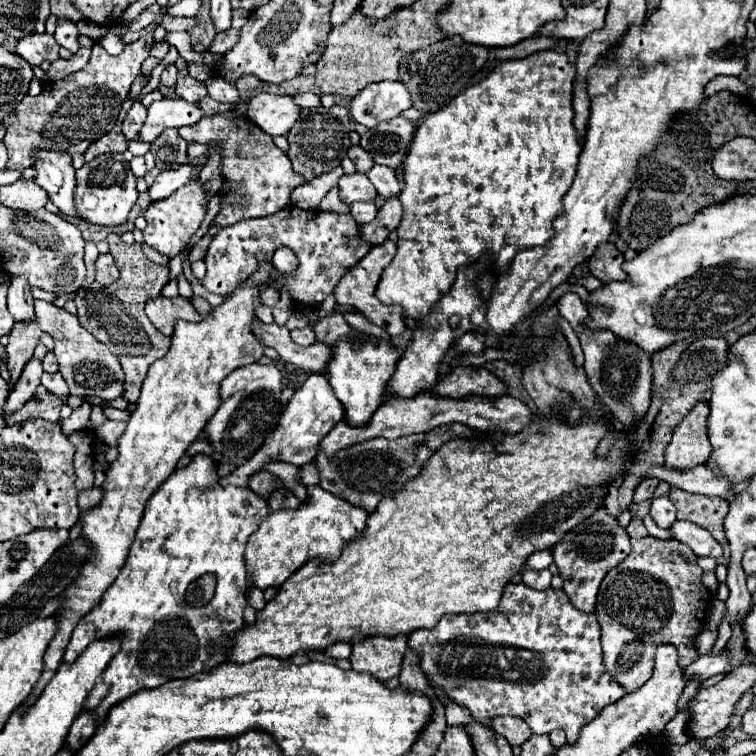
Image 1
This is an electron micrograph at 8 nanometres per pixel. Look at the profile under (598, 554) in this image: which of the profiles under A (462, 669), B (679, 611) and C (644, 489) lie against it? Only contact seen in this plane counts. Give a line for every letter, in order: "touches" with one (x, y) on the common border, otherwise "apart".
A: touches (572, 604)
B: touches (612, 568)
C: apart

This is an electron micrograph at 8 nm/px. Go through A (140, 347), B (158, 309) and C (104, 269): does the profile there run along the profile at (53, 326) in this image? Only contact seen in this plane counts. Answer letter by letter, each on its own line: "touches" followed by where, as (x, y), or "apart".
A: touches (108, 348)
B: apart
C: apart

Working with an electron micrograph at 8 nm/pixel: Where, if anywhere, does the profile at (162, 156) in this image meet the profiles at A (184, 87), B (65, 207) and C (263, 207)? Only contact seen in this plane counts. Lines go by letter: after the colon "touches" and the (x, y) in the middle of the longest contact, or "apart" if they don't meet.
A: apart
B: apart
C: touches (181, 136)

